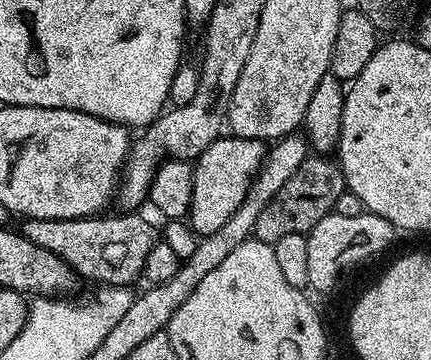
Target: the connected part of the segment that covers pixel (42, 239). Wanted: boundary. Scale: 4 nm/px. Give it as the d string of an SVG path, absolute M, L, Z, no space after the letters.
M101 213L87 219L24 219L19 224L18 230L34 245L42 249L50 249L66 265L71 267L77 276L84 279L93 279L93 284L106 287L128 287L137 278L143 276L146 265L146 253L150 251L158 241L158 231L152 228L152 223L140 213L120 213L124 215L108 215Z

